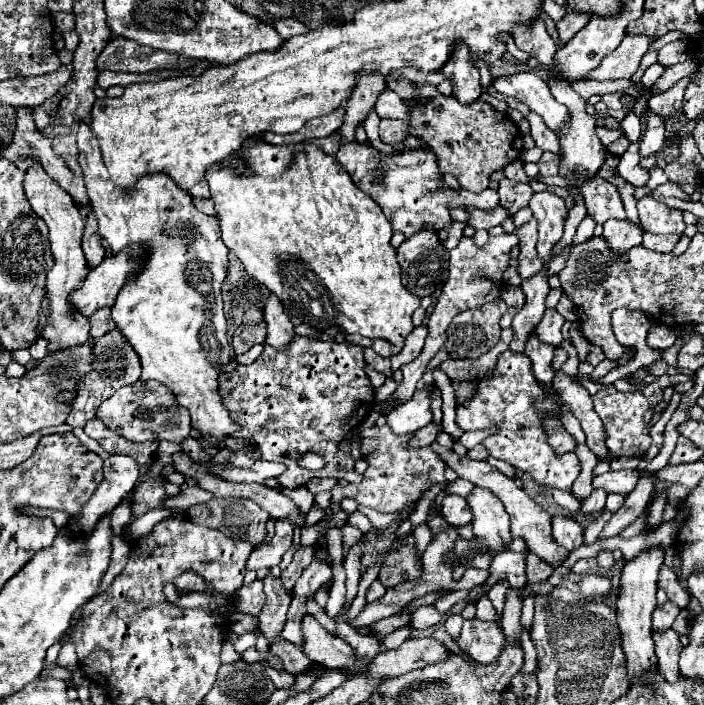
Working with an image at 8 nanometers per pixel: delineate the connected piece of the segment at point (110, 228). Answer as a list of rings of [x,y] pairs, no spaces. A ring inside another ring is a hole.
[[[85,124],[79,126],[77,144],[81,152],[79,166],[83,170],[89,202],[99,220],[99,234],[107,240],[111,254],[125,250],[129,244],[139,244],[145,252],[143,260],[131,256],[131,262],[137,268],[129,274],[115,306],[111,308],[115,328],[125,336],[125,340],[129,340],[141,360],[141,382],[157,380],[165,384],[175,394],[177,402],[189,410],[191,426],[201,434],[201,440],[213,448],[221,446],[229,436],[239,432],[239,426],[229,418],[229,410],[225,408],[219,394],[219,374],[231,360],[231,346],[227,342],[227,322],[221,300],[221,284],[227,276],[227,248],[221,240],[219,220],[215,216],[199,212],[193,204],[193,198],[185,190],[177,188],[177,184],[173,184],[173,180],[169,180],[169,176],[165,174],[143,176],[137,184],[135,194],[119,190],[111,182],[109,172],[103,164],[97,138]]]

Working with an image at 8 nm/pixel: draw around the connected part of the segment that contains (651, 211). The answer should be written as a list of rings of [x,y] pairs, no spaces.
[[[649,194],[637,200],[639,220],[645,232],[651,234],[683,234],[685,222],[681,210],[669,208],[663,202],[657,202]]]

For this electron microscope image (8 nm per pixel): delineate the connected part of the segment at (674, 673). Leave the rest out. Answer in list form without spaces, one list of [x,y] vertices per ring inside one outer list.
[[[667,630],[665,634],[653,634],[655,640],[655,654],[659,658],[659,672],[669,684],[677,684],[681,678],[679,672],[679,654],[683,650],[679,642],[679,634],[673,630]]]

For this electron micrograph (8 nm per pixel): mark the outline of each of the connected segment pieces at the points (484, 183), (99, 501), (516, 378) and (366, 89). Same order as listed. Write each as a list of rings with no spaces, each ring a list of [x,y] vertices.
[[[411,82],[413,88],[417,88],[417,96],[421,96],[421,104],[407,104],[409,108],[409,120],[381,120],[379,124],[379,136],[385,144],[397,146],[401,144],[401,140],[405,140],[405,136],[417,136],[421,138],[425,144],[429,144],[429,148],[435,150],[437,154],[437,162],[439,162],[439,170],[443,174],[451,174],[457,178],[457,182],[461,184],[461,188],[469,190],[469,192],[481,192],[489,186],[489,176],[497,170],[503,170],[505,164],[515,162],[521,152],[523,152],[523,140],[519,136],[519,132],[509,132],[507,130],[507,114],[495,110],[493,106],[489,106],[483,100],[477,100],[477,104],[457,104],[455,96],[445,96],[437,90],[437,86],[431,84],[417,84]]]
[[[109,456],[103,464],[103,482],[97,486],[95,494],[83,506],[83,510],[71,518],[71,526],[79,532],[89,534],[103,514],[115,510],[115,506],[125,498],[125,494],[135,486],[139,478],[139,464],[131,456]]]
[[[505,350],[489,378],[473,378],[469,384],[473,386],[473,394],[457,406],[457,426],[463,432],[489,430],[495,426],[497,432],[483,440],[483,446],[493,458],[505,460],[517,470],[529,474],[545,490],[571,490],[575,478],[581,472],[581,460],[575,452],[557,456],[555,448],[551,448],[543,422],[547,416],[561,420],[563,412],[555,400],[555,394],[535,380],[527,354]]]
[[[369,72],[369,76],[361,76],[361,80],[357,80],[357,88],[353,90],[353,96],[345,106],[347,118],[345,118],[343,126],[339,128],[343,144],[355,140],[355,126],[365,120],[367,112],[375,104],[377,94],[383,88],[385,88],[385,78],[379,72]]]

